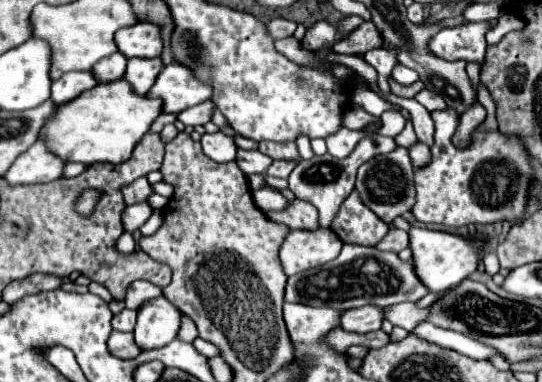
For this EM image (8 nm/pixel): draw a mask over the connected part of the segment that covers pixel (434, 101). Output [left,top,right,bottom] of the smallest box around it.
[416,89,446,111]

